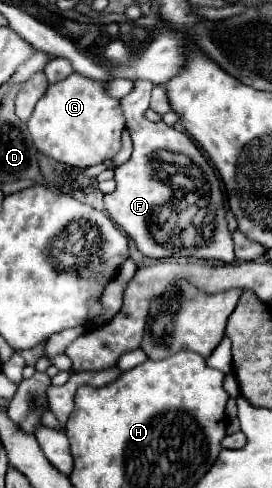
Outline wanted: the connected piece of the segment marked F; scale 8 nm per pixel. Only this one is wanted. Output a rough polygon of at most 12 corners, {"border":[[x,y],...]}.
{"border":[[121,99],[133,155],[105,211],[151,259],[233,263],[219,179]]}

